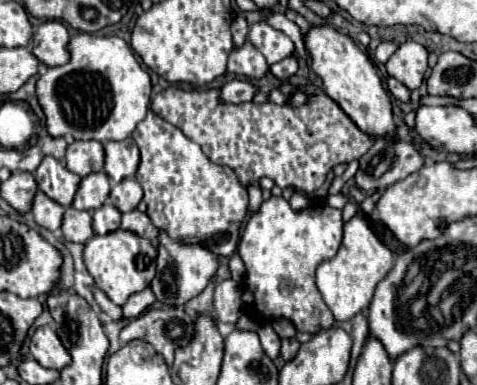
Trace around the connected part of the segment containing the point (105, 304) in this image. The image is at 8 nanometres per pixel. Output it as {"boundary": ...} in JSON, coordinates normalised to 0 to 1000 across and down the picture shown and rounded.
{"boundary":[[[197,745],[193,751],[193,766],[197,766],[197,782],[210,792],[210,803],[231,823],[231,829],[252,829],[252,818],[256,818],[256,797],[247,797],[247,792],[239,792],[205,745]]]}

